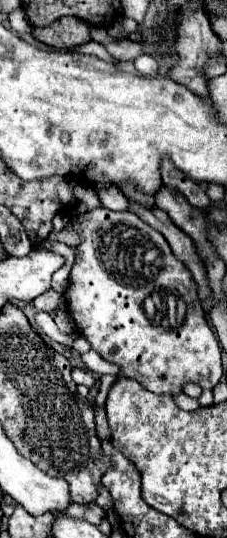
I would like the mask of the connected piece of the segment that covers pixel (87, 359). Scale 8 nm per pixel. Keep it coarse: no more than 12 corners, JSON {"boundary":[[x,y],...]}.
{"boundary":[[96,351],[80,355],[84,367],[94,375],[116,375],[118,367]]}

